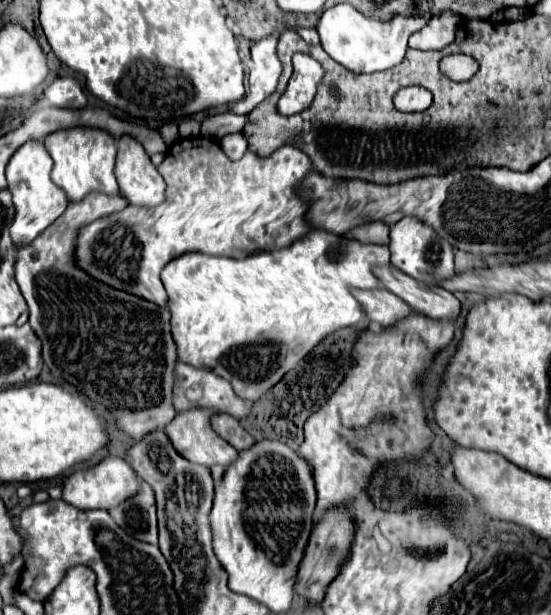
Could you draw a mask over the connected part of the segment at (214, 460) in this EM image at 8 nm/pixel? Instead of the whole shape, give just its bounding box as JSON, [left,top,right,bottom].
[165,410,239,466]

